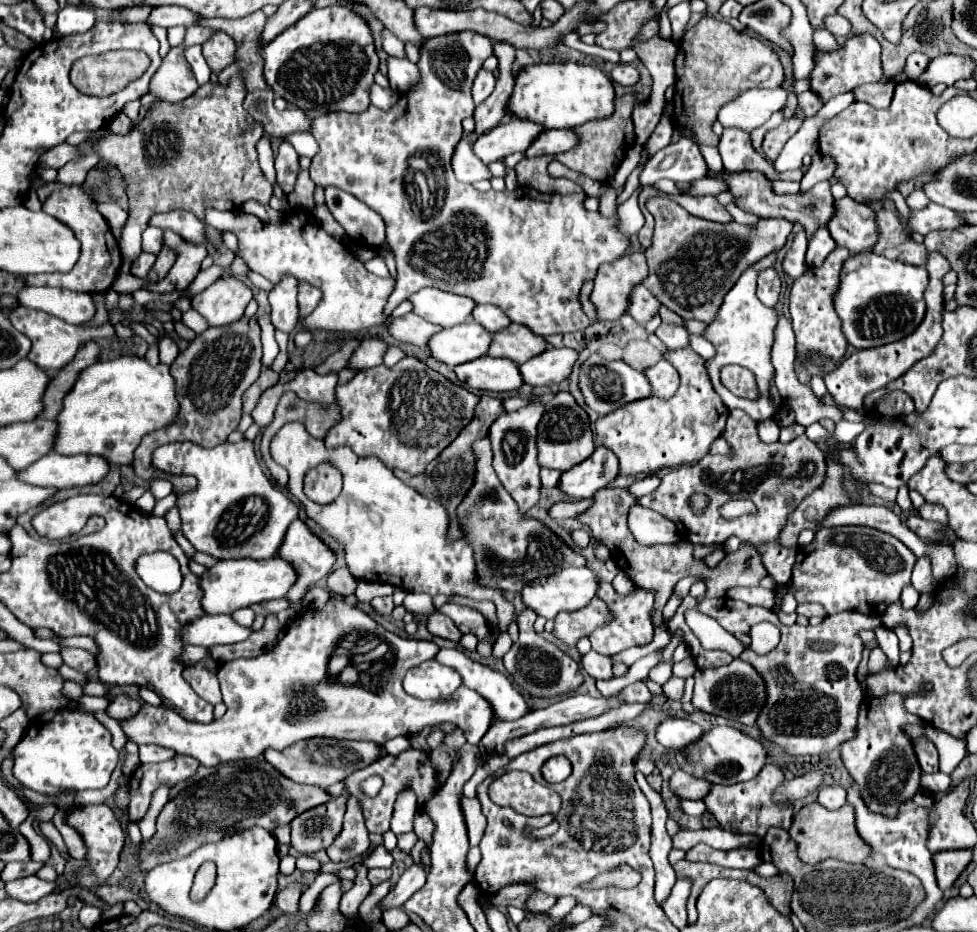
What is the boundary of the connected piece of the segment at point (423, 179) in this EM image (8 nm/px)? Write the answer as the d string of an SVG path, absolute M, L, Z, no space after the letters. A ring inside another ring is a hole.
M460 31L426 41L418 61L422 81L414 85L410 93L402 95L392 109L382 111L370 105L364 113L336 111L312 121L312 135L320 145L320 153L312 159L310 179L320 187L336 185L338 189L352 193L388 223L388 243L396 255L398 277L396 289L384 307L386 319L390 319L392 311L402 301L424 287L436 287L464 297L468 297L466 289L470 289L470 299L476 303L498 305L514 323L526 325L536 335L548 337L552 333L582 331L588 327L588 317L578 301L582 285L596 277L602 263L620 259L630 247L630 237L618 231L618 217L608 219L584 209L584 193L544 195L524 187L514 191L530 193L506 193L494 189L482 193L474 187L464 187L454 179L450 167L452 147L456 147L462 137L462 119L470 117L474 111L470 89L484 59L490 55L492 39L480 33ZM462 211L472 213L484 225L488 247L484 257L476 255L474 245L452 227L452 219Z

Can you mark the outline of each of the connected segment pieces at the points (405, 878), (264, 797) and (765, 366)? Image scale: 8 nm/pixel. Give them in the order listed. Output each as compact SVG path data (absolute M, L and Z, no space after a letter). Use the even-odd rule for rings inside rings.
M412 865L404 871L404 875L400 877L398 885L378 903L378 907L382 911L386 909L400 909L422 885L426 883L426 873L420 865Z
M264 757L222 765L216 773L196 781L196 785L180 791L170 803L164 805L158 815L154 839L140 845L138 859L142 865L138 869L150 871L156 865L190 855L196 847L200 847L200 843L224 839L248 827L258 825L272 831L278 825L288 825L300 813L328 801L332 801L332 795L326 793L326 789L290 781L288 777L280 775L280 771L274 769Z
M772 251L770 255L762 257L752 267L748 267L748 271L744 271L744 275L740 275L736 285L724 297L724 303L720 307L720 315L716 315L716 319L708 325L708 331L706 331L706 339L716 347L716 357L706 361L706 367L708 367L708 373L710 373L710 379L712 379L716 393L722 397L722 401L728 409L742 409L756 423L772 419L780 411L780 407L774 405L774 399L770 393L770 387L774 381L774 365L772 365L770 351L772 351L772 343L774 343L774 329L778 323L778 315L774 309L764 307L756 297L758 273L768 269L768 267L774 267L776 259L778 259L778 251ZM724 365L740 365L740 367L750 369L756 377L760 397L758 399L742 399L742 397L736 397L734 393L730 393L720 381L720 369Z

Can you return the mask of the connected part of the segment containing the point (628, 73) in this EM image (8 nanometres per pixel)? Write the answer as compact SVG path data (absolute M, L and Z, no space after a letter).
M618 63L618 65L614 65L610 77L612 77L616 83L620 83L620 85L628 85L628 87L632 87L632 85L636 85L636 83L640 81L640 73L638 73L632 65L626 65L626 63Z

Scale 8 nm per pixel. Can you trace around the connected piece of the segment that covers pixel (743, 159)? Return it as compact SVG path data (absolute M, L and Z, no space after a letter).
M726 129L722 133L718 151L722 155L726 171L732 171L732 173L734 171L760 171L760 173L764 173L771 180L800 181L802 179L800 169L776 173L773 163L768 163L754 149L748 151L748 143L750 143L750 135L744 135L744 131Z

